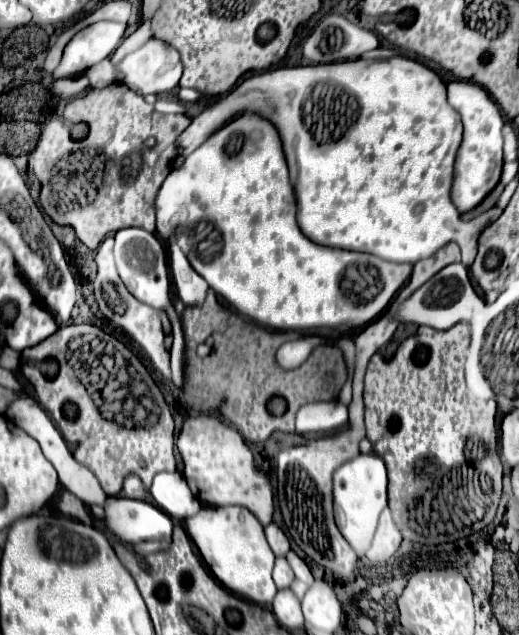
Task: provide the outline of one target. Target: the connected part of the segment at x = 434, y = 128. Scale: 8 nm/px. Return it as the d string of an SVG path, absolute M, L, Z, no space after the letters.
M390 57L382 61L344 61L264 71L242 81L226 97L208 107L208 115L200 119L200 125L190 125L178 137L180 155L190 155L222 125L246 113L256 113L276 127L296 193L298 225L310 241L348 251L366 251L392 263L416 263L434 255L448 241L456 241L466 257L464 265L472 265L478 235L492 223L498 209L480 215L478 221L464 223L450 201L452 169L462 141L462 121L458 111L446 101L444 81L432 69L406 57Z

